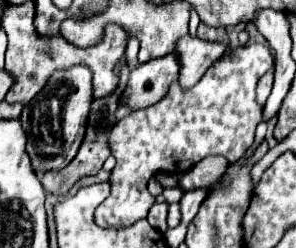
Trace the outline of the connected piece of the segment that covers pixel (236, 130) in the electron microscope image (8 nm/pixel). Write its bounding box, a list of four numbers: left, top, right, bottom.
[94,43,274,229]

